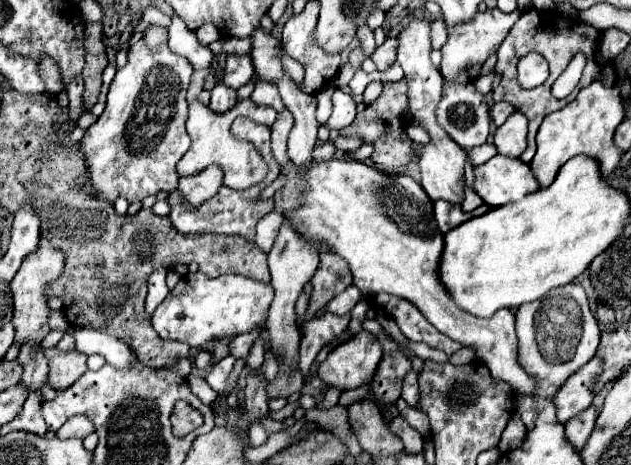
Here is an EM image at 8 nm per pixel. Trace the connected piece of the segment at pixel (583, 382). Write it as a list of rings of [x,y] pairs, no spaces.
[[[593,357],[585,367],[581,367],[575,375],[571,375],[565,381],[565,385],[553,395],[553,403],[557,409],[557,421],[561,425],[565,425],[569,419],[573,419],[575,415],[579,415],[591,405],[593,395],[589,387],[599,373],[601,373],[601,361]]]

